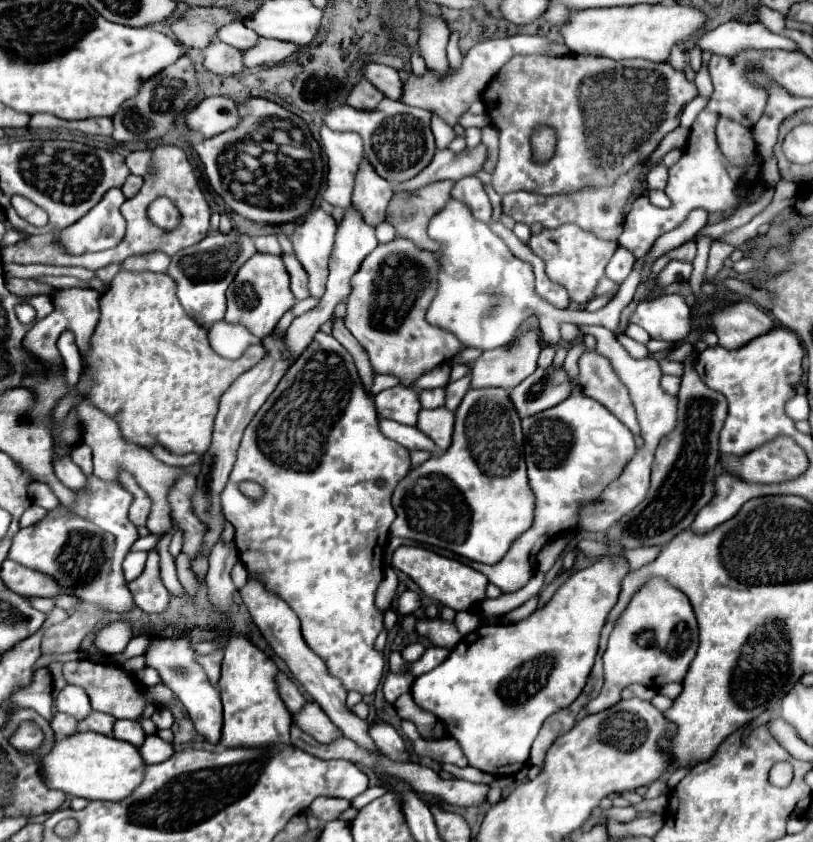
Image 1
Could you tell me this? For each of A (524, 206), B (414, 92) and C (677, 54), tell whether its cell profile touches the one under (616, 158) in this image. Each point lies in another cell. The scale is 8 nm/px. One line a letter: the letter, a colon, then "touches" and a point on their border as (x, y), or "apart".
A: touches (577, 190)
B: touches (505, 63)
C: touches (674, 67)

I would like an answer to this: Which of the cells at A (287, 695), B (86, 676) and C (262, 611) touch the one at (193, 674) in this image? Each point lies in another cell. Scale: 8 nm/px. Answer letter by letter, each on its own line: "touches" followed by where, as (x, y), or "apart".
A: apart
B: touches (169, 688)
C: apart

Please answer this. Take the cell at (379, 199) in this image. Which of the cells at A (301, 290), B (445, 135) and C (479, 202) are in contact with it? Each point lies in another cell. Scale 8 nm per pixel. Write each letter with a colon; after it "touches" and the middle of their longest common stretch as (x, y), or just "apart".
A: apart
B: apart
C: apart

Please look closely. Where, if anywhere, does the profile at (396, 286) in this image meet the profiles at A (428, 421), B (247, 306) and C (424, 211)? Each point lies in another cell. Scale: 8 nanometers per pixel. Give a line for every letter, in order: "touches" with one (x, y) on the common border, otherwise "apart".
A: apart
B: apart
C: touches (415, 244)

